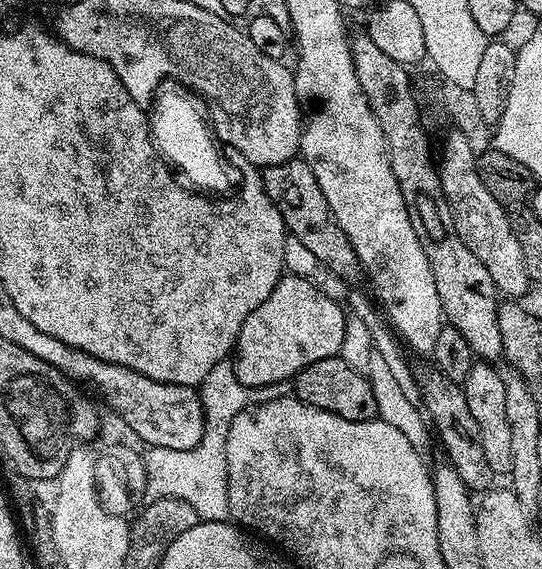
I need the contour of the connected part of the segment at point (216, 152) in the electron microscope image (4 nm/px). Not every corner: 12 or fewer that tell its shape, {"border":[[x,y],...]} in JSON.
{"border":[[159,87],[151,141],[193,196],[230,195],[233,166],[206,109]]}

